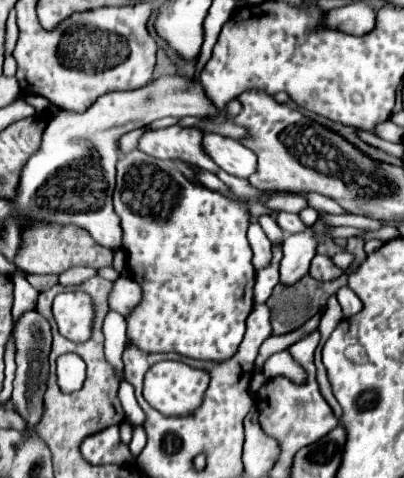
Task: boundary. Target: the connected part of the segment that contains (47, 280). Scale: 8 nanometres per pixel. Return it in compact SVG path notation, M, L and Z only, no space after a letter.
M28 275L28 281L34 287L38 287L38 291L44 291L44 289L56 285L58 283L58 277L56 275Z

